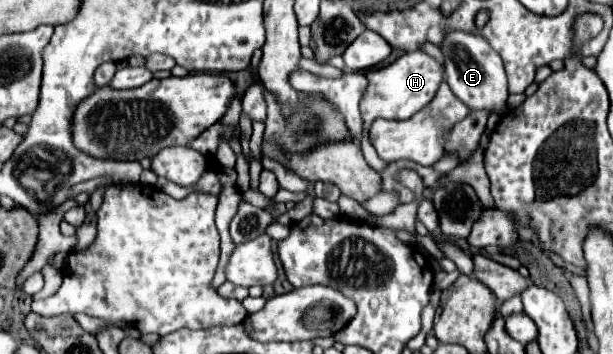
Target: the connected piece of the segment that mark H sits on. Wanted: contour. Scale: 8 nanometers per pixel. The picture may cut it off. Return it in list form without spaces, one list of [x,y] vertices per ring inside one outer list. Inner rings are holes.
[[[413,51],[413,53],[405,53],[403,57],[399,57],[397,61],[393,61],[391,65],[387,65],[383,69],[367,71],[365,77],[369,79],[369,87],[365,89],[365,97],[361,99],[363,136],[360,145],[369,165],[376,171],[380,171],[387,166],[387,163],[379,158],[369,141],[368,132],[373,119],[377,119],[377,117],[409,119],[411,115],[415,115],[421,107],[425,107],[435,97],[437,87],[443,81],[443,71],[441,71],[439,63],[433,57],[429,57],[425,51]]]

